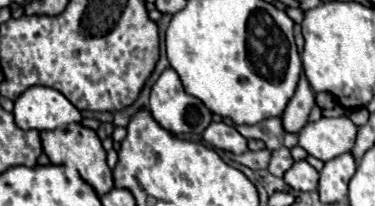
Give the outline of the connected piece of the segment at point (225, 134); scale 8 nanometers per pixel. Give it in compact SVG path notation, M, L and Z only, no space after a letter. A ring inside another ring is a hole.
M210 123L206 127L206 131L202 133L204 141L216 149L222 151L230 151L230 153L244 153L248 151L246 147L246 139L232 127L226 123Z

